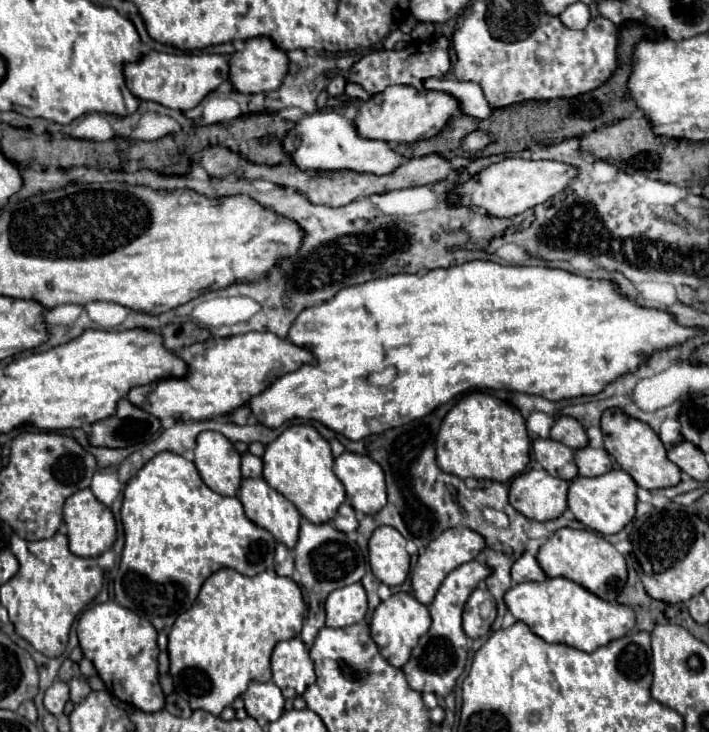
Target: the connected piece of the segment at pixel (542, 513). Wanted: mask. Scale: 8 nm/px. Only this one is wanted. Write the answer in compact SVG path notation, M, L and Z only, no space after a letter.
M531 469L511 481L509 503L527 519L549 521L567 509L567 489L567 481L551 477L545 469Z

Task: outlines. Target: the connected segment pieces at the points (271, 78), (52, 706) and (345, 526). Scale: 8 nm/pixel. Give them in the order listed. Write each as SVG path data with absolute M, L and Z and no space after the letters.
M267 37L247 39L241 51L229 55L229 83L239 93L277 89L287 73L287 53Z
M55 681L45 693L45 709L53 715L61 715L65 703L69 701L69 685L65 681Z
M345 501L341 507L339 507L339 511L337 511L337 517L333 519L333 525L339 529L339 531L343 531L343 533L349 533L349 531L355 531L357 529L357 517L355 517L355 511L353 511L353 507Z

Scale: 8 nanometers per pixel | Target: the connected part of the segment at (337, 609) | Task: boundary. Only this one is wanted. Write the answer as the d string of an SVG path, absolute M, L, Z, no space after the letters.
M355 583L331 591L325 601L325 613L327 627L347 627L363 621L367 613L367 597L363 585Z

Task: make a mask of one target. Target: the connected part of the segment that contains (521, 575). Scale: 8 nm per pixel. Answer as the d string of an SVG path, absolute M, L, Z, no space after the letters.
M523 553L511 567L511 577L515 583L523 583L523 581L545 581L547 575L545 571L539 567L537 559L531 553Z

